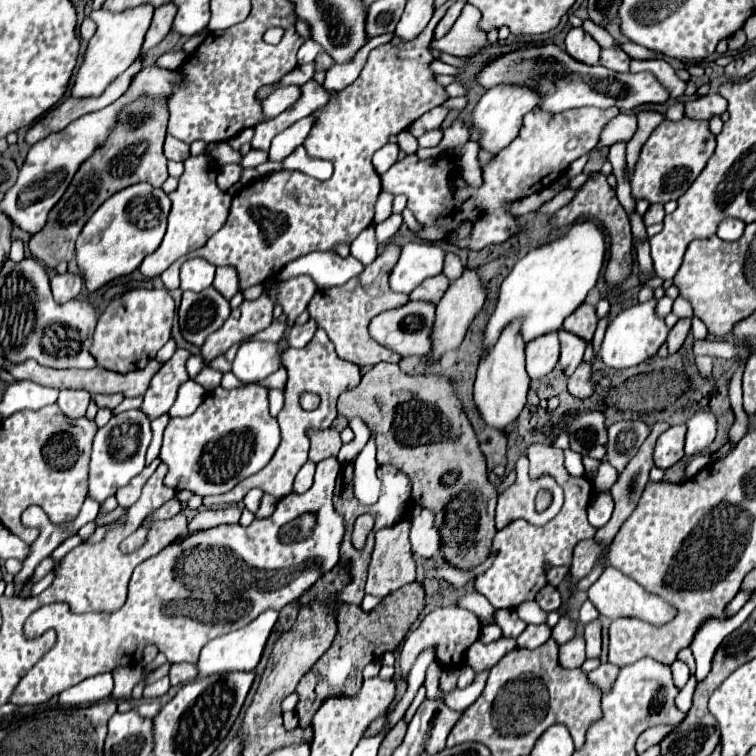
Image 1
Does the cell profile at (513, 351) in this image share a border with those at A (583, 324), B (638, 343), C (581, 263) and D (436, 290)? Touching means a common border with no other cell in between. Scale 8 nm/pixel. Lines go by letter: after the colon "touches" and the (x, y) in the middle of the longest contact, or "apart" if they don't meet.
A: apart
B: apart
C: touches (501, 333)
D: apart

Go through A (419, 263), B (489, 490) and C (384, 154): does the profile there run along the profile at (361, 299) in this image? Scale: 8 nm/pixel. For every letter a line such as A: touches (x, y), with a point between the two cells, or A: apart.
A: touches (389, 275)
B: touches (385, 361)
C: apart

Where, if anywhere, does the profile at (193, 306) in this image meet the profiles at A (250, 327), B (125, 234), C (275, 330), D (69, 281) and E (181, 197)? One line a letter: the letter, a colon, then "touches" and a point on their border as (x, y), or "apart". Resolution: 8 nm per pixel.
A: touches (218, 328)
B: apart
C: apart
D: apart
E: apart

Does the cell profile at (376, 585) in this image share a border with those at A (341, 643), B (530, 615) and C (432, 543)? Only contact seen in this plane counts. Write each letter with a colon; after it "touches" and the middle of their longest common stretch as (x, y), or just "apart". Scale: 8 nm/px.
A: touches (398, 588)
B: apart
C: touches (409, 535)

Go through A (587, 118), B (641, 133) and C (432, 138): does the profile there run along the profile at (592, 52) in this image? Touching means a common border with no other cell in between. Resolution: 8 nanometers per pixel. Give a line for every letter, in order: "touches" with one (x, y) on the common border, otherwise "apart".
A: apart
B: apart
C: apart

